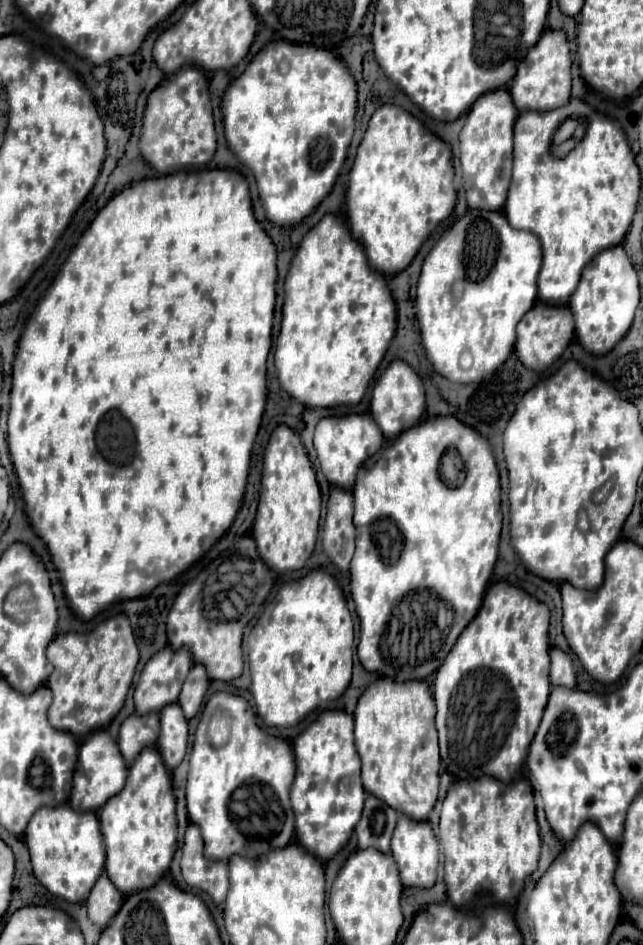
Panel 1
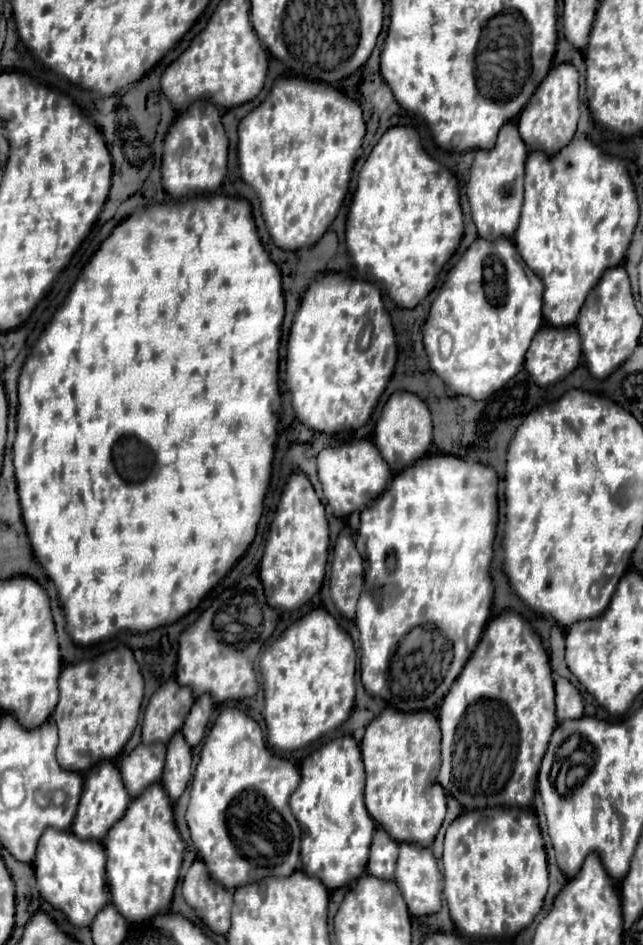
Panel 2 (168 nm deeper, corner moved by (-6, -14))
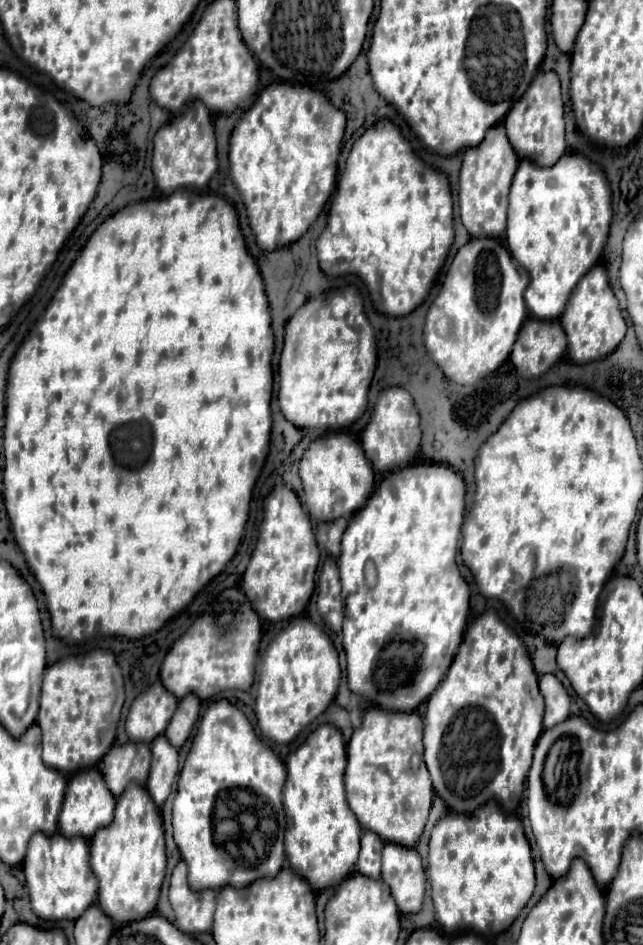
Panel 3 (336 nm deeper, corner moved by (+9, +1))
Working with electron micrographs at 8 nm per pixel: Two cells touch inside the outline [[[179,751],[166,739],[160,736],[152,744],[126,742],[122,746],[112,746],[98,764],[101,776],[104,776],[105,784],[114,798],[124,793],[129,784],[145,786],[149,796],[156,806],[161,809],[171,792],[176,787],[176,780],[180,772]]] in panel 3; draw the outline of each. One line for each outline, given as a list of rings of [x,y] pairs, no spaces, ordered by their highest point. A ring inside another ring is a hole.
[[[166,736],[156,738],[150,744],[152,759],[151,772],[145,788],[156,806],[161,809],[171,792],[176,787],[180,772],[179,751],[166,739]]]
[[[126,742],[122,746],[112,746],[98,764],[101,776],[104,776],[105,784],[114,798],[124,793],[129,784],[147,785],[149,772],[151,772],[152,753],[150,744]]]

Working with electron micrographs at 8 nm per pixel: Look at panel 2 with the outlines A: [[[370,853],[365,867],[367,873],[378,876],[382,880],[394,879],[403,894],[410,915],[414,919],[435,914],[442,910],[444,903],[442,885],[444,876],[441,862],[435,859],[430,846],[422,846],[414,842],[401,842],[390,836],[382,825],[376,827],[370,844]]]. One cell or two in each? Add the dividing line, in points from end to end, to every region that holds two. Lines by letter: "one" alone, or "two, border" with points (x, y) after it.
A: two, border (400, 843), (393, 872), (394, 878)

